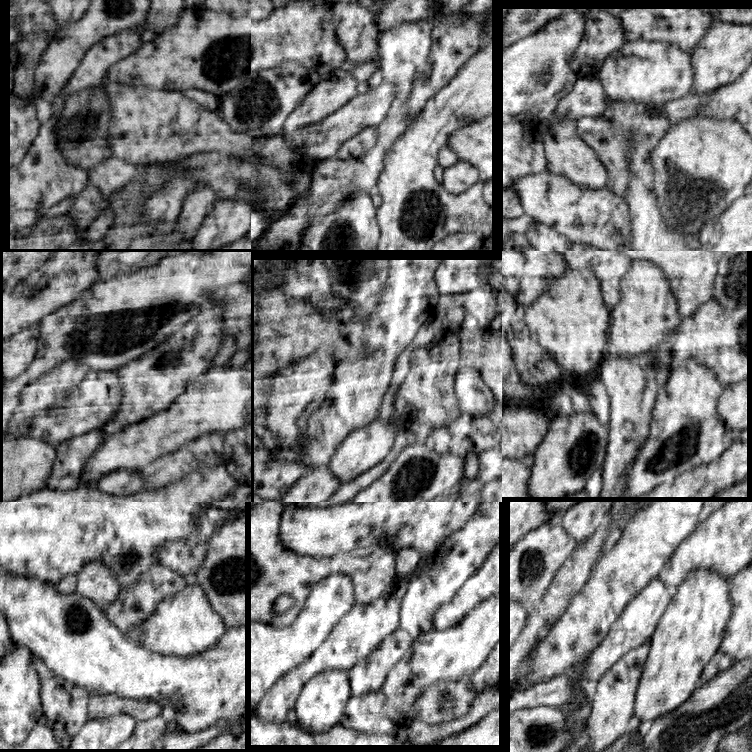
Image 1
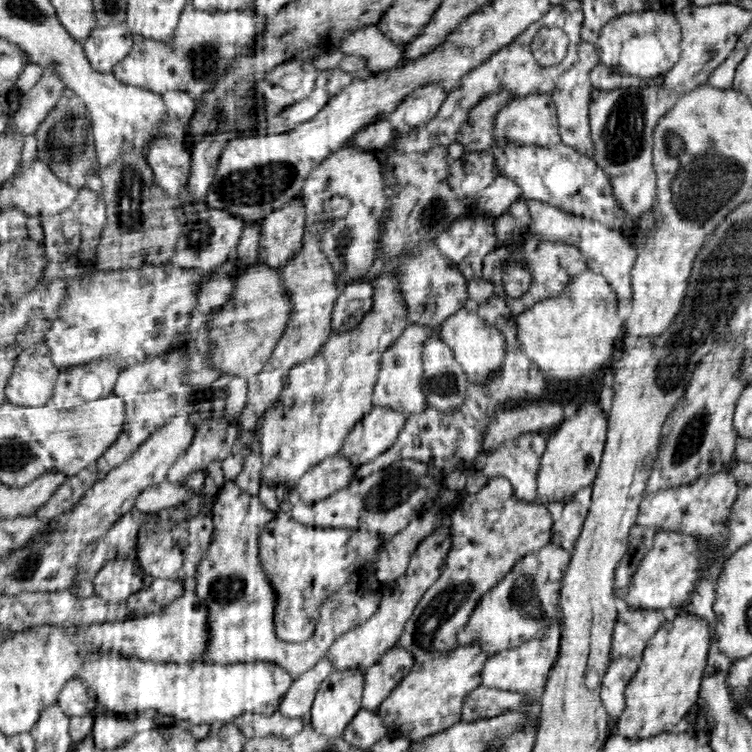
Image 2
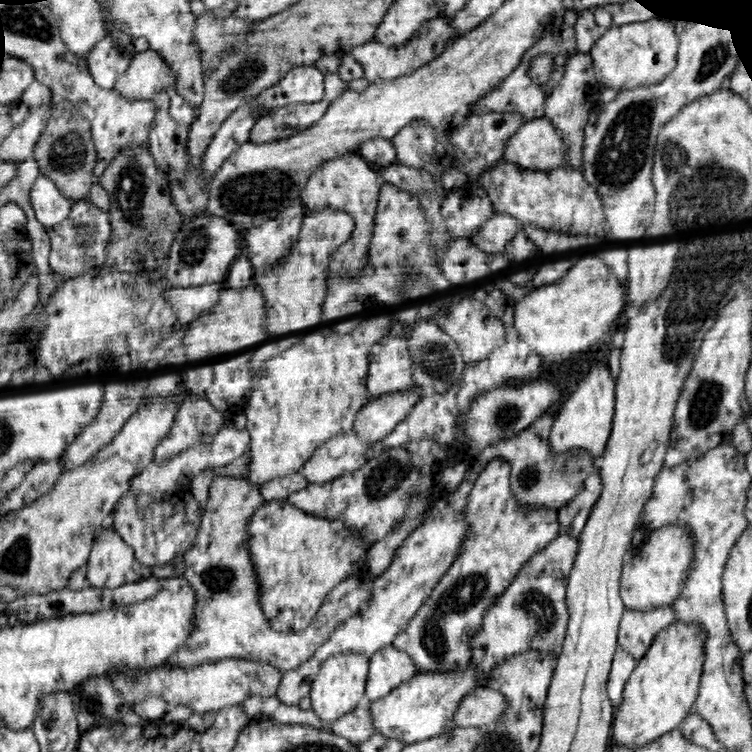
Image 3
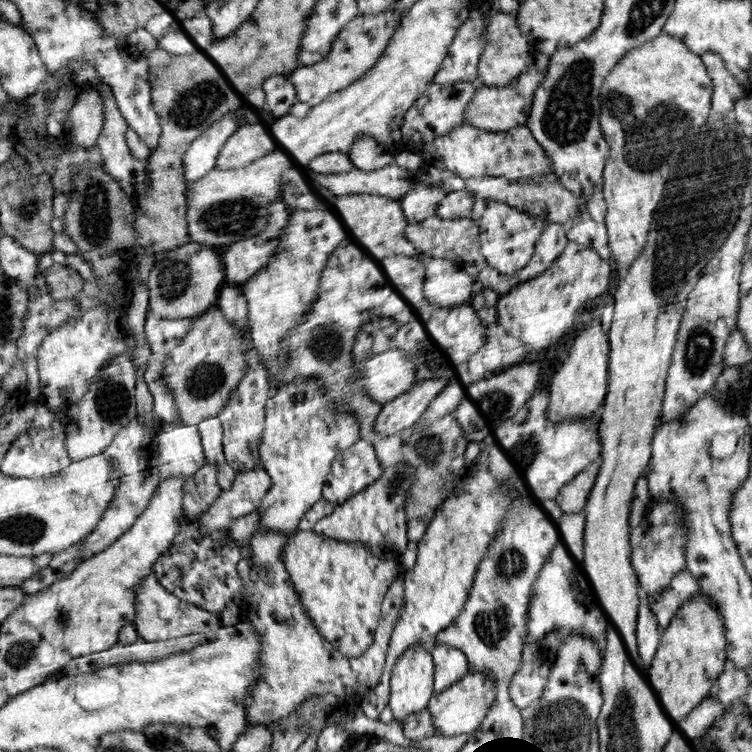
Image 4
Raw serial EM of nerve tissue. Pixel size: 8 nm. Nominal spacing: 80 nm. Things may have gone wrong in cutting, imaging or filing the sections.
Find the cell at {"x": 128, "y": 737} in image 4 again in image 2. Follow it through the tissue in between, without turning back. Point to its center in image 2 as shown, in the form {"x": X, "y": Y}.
{"x": 52, "y": 742}

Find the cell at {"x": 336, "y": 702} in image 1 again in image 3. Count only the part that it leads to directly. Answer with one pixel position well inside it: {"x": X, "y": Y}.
{"x": 342, "y": 683}

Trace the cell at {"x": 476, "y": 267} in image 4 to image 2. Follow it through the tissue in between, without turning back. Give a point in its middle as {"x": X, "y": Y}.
{"x": 467, "y": 243}

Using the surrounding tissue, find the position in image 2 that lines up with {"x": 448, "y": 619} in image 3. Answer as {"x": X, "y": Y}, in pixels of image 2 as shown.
{"x": 446, "y": 619}

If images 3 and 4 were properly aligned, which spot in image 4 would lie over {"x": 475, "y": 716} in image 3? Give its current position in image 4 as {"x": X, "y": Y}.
{"x": 530, "y": 693}

